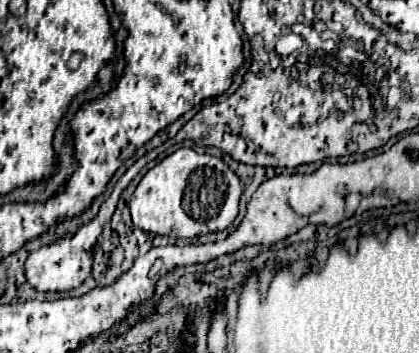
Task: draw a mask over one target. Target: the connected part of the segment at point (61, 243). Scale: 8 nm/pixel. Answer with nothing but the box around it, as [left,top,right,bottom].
[25,152,159,292]

